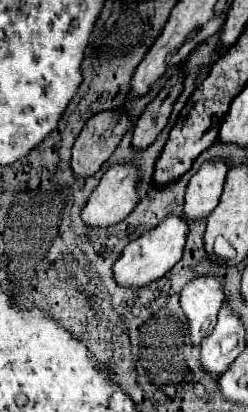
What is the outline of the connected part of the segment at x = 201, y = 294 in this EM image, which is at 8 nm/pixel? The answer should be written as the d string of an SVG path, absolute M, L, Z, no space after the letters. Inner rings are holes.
M215 276L195 278L181 290L181 308L189 320L193 346L199 346L201 340L211 334L223 302L225 296L221 288L221 278Z

